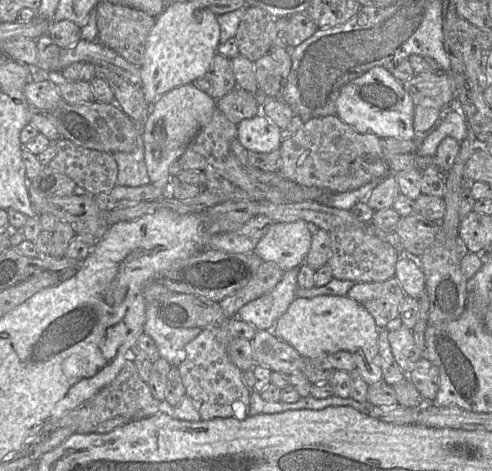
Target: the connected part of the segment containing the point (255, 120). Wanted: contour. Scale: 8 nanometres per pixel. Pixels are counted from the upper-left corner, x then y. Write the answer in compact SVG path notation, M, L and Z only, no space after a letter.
M263 114L242 120L237 125L237 140L251 152L270 153L279 150L281 129Z

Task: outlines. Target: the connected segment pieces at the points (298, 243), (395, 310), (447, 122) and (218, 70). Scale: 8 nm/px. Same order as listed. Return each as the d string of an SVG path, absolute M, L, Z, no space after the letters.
M303 220L274 223L257 243L254 253L287 272L301 266L311 247L312 234Z
M396 278L384 282L356 283L346 295L362 305L383 330L399 318L400 306L406 296Z
M449 106L442 109L441 117L431 128L431 132L424 139L416 153L420 156L436 155L440 142L446 137L452 137L459 143L464 141L469 134L469 126L463 114L451 111Z
M216 53L208 71L192 85L215 101L225 96L236 86L231 59Z

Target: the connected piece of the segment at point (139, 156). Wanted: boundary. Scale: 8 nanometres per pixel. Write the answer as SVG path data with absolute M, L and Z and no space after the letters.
M142 124L135 149L131 152L115 152L113 156L118 166L116 186L139 187L150 184L144 160Z

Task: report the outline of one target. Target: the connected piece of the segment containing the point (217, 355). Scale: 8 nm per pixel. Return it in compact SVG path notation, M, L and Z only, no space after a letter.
M237 318L227 319L216 327L204 328L185 346L186 358L178 366L186 396L190 397L202 420L248 415L251 391L242 381L242 371L229 359L227 345L233 339L251 341L257 329Z

